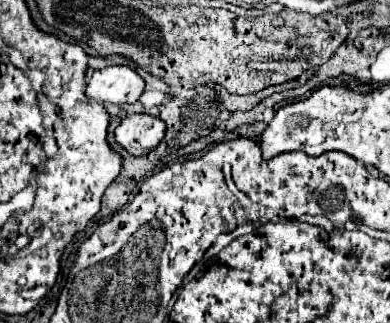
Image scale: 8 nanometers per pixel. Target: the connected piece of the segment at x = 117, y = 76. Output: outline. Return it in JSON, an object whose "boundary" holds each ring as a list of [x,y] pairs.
{"boundary":[[[109,66],[95,70],[85,92],[95,102],[109,104],[133,104],[145,90],[141,76],[129,66]]]}

